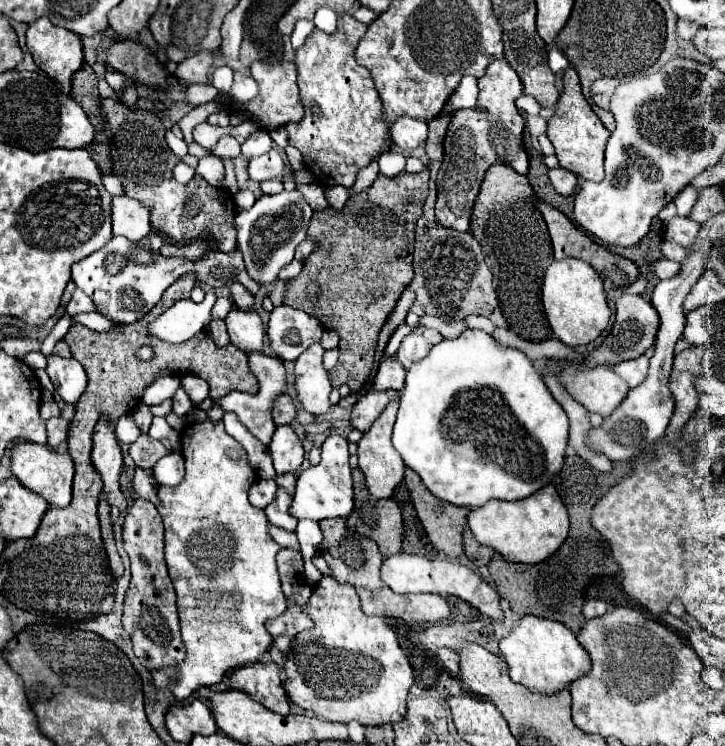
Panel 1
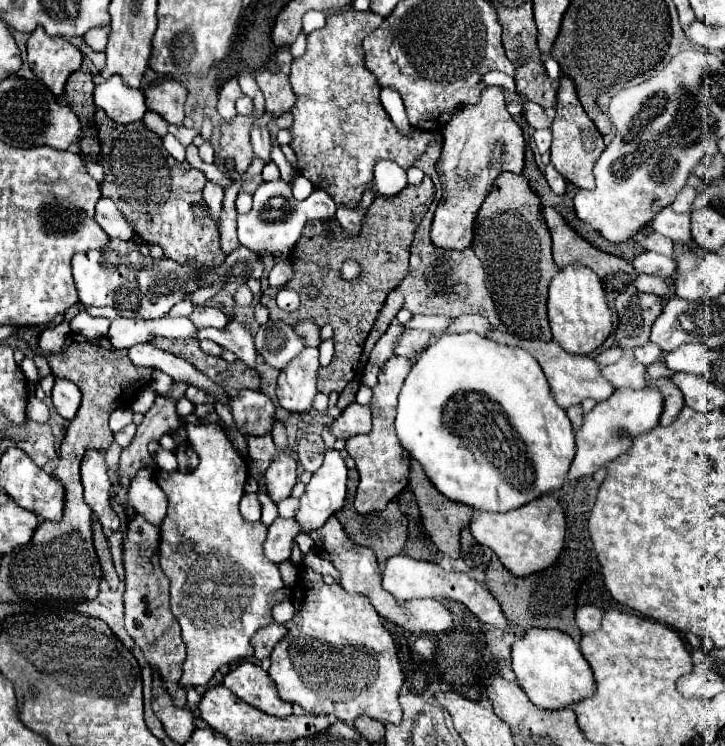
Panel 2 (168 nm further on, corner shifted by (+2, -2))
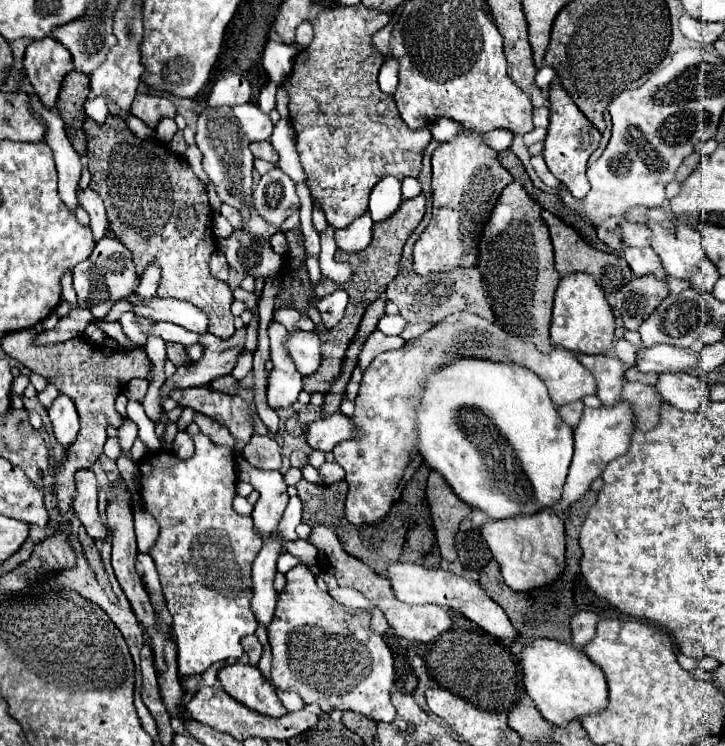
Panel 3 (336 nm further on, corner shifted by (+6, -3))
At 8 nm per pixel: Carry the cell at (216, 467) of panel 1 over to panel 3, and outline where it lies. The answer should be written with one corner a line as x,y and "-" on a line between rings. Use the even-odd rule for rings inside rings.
195,422
187,426
187,432
195,444
191,460
177,460
173,452
165,450
147,454
139,460
141,500
147,512
151,512
151,516
159,522
159,538
149,554
155,560
163,594
167,598
167,608
173,616
171,628
177,644
179,676
203,674
213,662
229,658
239,660
243,656
241,638
255,634
257,630
257,620
249,608
249,600
253,596
251,564
263,546
263,540
253,530
253,518
237,514
231,506
237,484
233,450
213,444
205,434
199,432

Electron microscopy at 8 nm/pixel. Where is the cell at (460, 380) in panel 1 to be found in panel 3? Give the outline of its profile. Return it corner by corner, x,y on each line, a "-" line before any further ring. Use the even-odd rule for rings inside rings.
459,358
435,368
421,390
417,432
417,444
425,464
441,472
461,500
483,510
493,520
535,514
551,508
561,498
561,488
573,458
573,430
563,424
541,378
523,366

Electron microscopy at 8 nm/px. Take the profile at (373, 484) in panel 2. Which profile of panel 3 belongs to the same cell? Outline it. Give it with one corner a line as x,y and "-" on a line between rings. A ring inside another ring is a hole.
455,312
443,318
431,330
405,342
401,350
379,354
363,372
361,388
355,398
355,412
351,416
359,432
351,440
343,440
333,448
335,462
345,470
345,482
349,484
345,516
351,524
361,526
381,520
393,502
401,498
405,484
421,466
423,458
417,448
415,430
417,404
411,400
413,396
419,396
419,388
427,380
431,368
451,362
453,356
477,356
483,360
523,364
543,380
557,406
581,400
597,390
591,374
579,364
575,354
565,348
553,348
553,352
545,356
531,342
517,340
497,322
487,322
477,314

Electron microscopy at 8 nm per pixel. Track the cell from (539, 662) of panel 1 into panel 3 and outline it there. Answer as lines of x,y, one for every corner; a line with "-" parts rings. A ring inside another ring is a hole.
537,638
521,652
521,666
527,694
533,698
545,720
555,726
567,726
571,720
599,714
607,708
607,682
601,668
581,650
571,648
571,644

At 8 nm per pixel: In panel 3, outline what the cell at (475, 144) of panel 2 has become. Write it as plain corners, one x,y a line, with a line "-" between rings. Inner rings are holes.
459,132
455,140
439,144
433,152
433,218
413,248
413,268
419,276
475,266
479,256
477,240
501,190
513,182
513,176
499,164
497,152
487,148
479,136
479,132
469,136

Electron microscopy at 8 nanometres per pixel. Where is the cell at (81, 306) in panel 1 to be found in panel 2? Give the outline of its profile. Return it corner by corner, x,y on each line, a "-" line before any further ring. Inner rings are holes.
85,307
85,313
91,317
105,317
105,319
117,317
117,311
113,307

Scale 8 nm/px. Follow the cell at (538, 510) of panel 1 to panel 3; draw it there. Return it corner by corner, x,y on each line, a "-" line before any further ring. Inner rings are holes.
551,508
531,516
489,522
481,528
481,534
499,562
507,586
515,592
543,588
555,582
565,568
565,524

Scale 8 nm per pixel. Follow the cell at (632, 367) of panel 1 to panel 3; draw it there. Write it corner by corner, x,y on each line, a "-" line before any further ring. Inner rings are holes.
575,354
575,356
595,378
599,400
605,406
615,404
623,388
625,366
611,356
587,356
587,354

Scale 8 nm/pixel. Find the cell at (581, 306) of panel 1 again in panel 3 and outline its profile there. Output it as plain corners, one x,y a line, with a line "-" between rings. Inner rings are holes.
587,274
563,276
555,292
551,342
571,352
605,354
611,348
613,338
615,338
615,316
611,306
605,300
603,290
595,284
595,280

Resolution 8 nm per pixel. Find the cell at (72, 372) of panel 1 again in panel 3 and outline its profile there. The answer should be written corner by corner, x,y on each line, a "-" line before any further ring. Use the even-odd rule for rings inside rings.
61,394
49,408
49,418
57,442
63,446
63,450
67,450
79,432
79,416
75,404
65,394

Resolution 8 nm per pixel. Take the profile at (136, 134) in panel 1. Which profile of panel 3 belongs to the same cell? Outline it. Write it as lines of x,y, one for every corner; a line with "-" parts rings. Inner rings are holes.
107,116
103,124
95,124
93,120
85,120
83,124
85,138
87,138
87,156
89,156
89,172
91,172
91,188
103,198
107,208
109,228
119,242
133,254
137,274
143,274
147,264
157,264
161,268
161,280
157,294
161,298
177,298
191,302
193,306
207,312
209,328
207,332
215,334
217,338
231,338
235,332
233,314
231,314
231,288
227,282
221,282
211,276
209,272
209,258
217,252
217,240
211,228
211,208
209,196
193,174
189,164
183,156
171,154
161,140
149,138
143,140
135,136
123,118

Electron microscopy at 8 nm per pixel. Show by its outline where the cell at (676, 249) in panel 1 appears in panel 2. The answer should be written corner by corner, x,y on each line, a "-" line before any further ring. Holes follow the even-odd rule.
643,229
643,231
635,233
633,239
639,241
639,243
641,243
645,249
649,249
649,251
663,253
663,255
667,255
667,257
673,257
673,243
671,243
671,239
655,233
653,229
649,229
649,231

